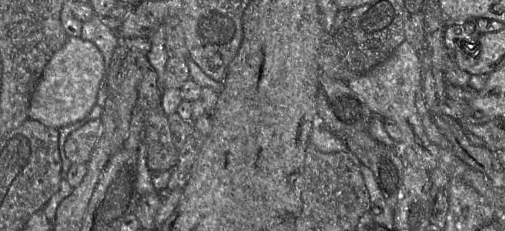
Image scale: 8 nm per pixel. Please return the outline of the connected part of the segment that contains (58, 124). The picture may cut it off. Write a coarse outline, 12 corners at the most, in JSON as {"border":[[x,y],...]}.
{"border":[[68,37],[31,95],[30,119],[57,129],[97,103],[104,58]]}

